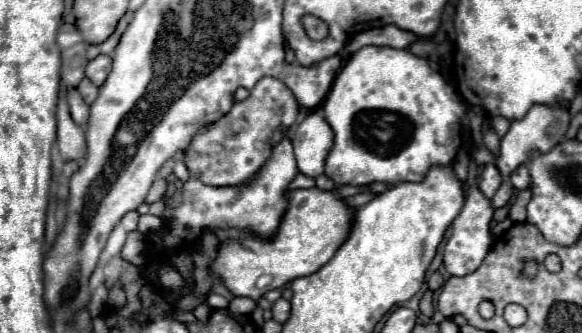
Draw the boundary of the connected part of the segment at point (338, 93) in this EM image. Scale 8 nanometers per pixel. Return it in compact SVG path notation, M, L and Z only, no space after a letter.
M363 46L341 68L333 88L323 104L325 120L335 132L335 144L325 162L325 174L337 186L361 186L371 182L421 182L431 166L447 166L453 162L461 148L461 120L465 104L457 88L431 70L429 64L407 52L387 46Z

